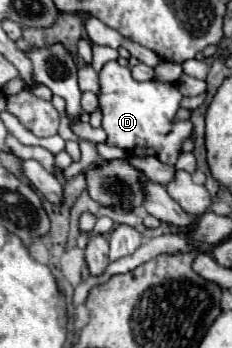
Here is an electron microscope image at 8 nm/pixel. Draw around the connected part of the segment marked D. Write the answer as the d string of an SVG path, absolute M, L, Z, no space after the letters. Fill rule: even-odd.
M109 61L103 65L101 73L99 73L99 105L101 105L101 113L103 113L103 129L107 133L107 145L115 145L121 147L133 155L139 157L147 157L147 155L155 155L159 161L173 165L179 157L179 147L181 143L191 137L191 123L173 123L175 113L179 109L179 101L183 99L183 95L179 93L175 83L161 83L161 81L145 81L139 83L131 77L131 71L127 67L121 67L117 61Z

